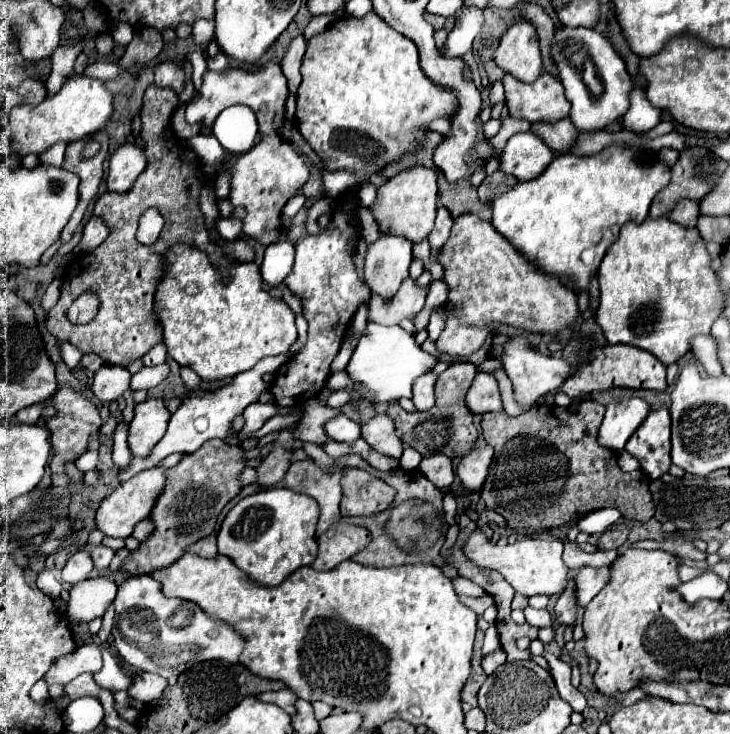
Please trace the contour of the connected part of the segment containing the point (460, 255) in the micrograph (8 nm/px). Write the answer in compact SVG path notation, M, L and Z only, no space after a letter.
M471 213L455 219L451 237L441 249L439 263L445 271L443 281L449 287L447 309L457 313L461 325L503 323L527 333L549 333L557 337L561 329L575 323L579 313L573 291L565 289L557 277L537 273L537 265L529 265L529 261L493 229L493 223Z

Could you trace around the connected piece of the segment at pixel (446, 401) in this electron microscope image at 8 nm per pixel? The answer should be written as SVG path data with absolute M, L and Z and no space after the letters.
M457 363L457 365L451 365L445 373L441 373L435 383L435 405L429 411L407 413L397 403L389 405L385 413L393 419L401 441L417 449L423 457L443 453L455 459L455 457L463 457L465 453L469 453L475 447L477 437L479 437L479 433L475 435L473 415L465 405L465 393L473 383L475 373L477 373L477 367L473 363Z

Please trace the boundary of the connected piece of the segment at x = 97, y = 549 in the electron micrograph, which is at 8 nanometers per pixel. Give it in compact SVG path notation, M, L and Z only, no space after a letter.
M85 543L85 545L81 545L79 549L89 553L89 557L93 559L93 563L95 563L97 569L101 569L101 571L109 569L109 563L111 563L111 557L113 557L113 551L111 551L109 547L105 547L105 545L91 545L91 543Z

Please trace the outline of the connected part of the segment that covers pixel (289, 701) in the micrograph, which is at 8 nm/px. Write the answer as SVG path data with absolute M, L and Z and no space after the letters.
M281 689L281 691L275 691L275 693L261 693L261 695L257 695L257 699L265 701L265 703L275 703L281 709L285 709L287 713L295 713L297 695L291 693L289 689Z

